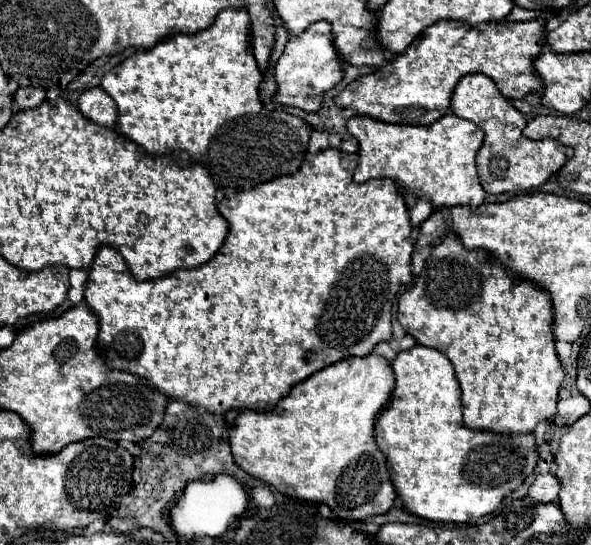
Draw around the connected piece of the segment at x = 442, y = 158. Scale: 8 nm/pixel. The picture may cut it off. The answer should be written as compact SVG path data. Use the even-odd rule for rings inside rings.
M453 113L443 115L439 121L431 125L391 125L383 121L375 121L371 117L351 117L347 121L347 133L359 141L359 163L355 169L355 183L365 183L369 179L391 179L397 185L409 189L415 197L431 199L433 207L455 207L455 205L469 205L479 207L485 201L485 191L477 177L475 155L483 143L483 131L475 127L475 123L455 117Z

